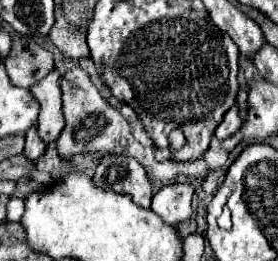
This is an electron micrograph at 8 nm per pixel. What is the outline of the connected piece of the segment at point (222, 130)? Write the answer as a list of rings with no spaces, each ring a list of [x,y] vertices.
[[[233,106],[233,108],[227,110],[227,114],[223,116],[223,122],[217,126],[215,136],[217,136],[219,140],[225,140],[225,138],[229,138],[241,124],[243,124],[243,120],[239,118],[239,110],[237,110],[237,106]]]

